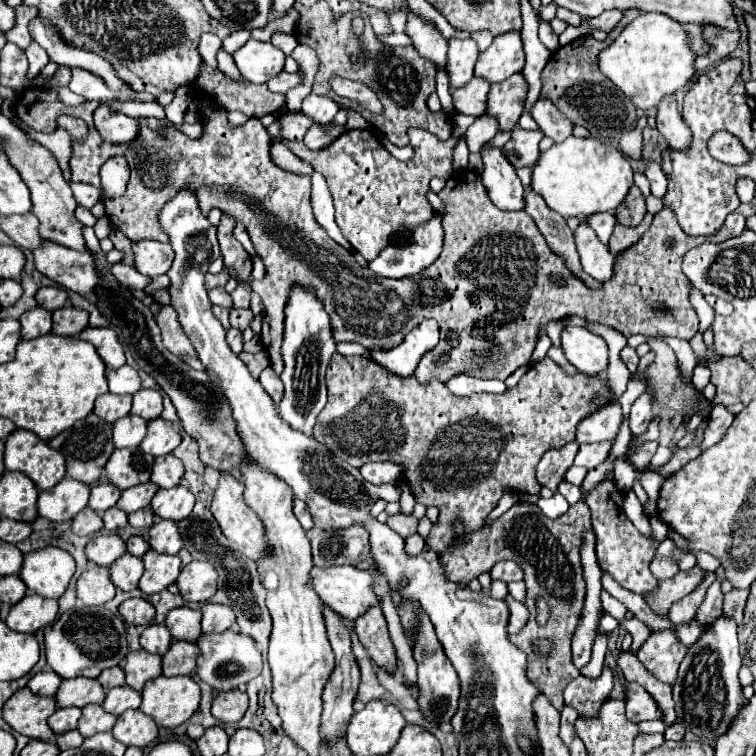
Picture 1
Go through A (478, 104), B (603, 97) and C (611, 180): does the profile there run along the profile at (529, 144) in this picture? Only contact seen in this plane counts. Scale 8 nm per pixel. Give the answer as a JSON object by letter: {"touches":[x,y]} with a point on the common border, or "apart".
{"A":"apart","B":"apart","C":{"touches":[536,161]}}

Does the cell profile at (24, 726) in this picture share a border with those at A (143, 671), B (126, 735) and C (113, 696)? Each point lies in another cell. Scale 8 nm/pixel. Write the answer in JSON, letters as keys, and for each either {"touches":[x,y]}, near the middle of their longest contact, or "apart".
{"A":"apart","B":"apart","C":"apart"}

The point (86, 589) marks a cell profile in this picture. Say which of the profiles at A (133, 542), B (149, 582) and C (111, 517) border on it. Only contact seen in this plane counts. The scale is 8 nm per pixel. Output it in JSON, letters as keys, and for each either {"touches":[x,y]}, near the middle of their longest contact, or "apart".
{"A":"apart","B":"apart","C":"apart"}

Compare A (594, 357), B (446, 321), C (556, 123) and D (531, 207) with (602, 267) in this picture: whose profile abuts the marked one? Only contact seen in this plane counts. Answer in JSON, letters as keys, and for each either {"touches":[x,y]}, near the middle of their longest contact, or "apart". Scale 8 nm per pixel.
{"A":"apart","B":{"touches":[612,271]},"C":"apart","D":{"touches":[580,261]}}

